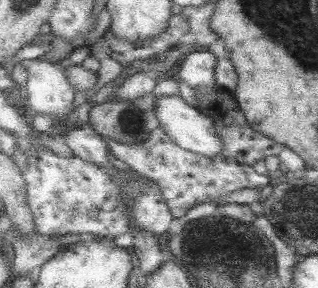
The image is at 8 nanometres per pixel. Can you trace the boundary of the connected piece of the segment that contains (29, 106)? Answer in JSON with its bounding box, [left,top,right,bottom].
[22,60,76,122]

